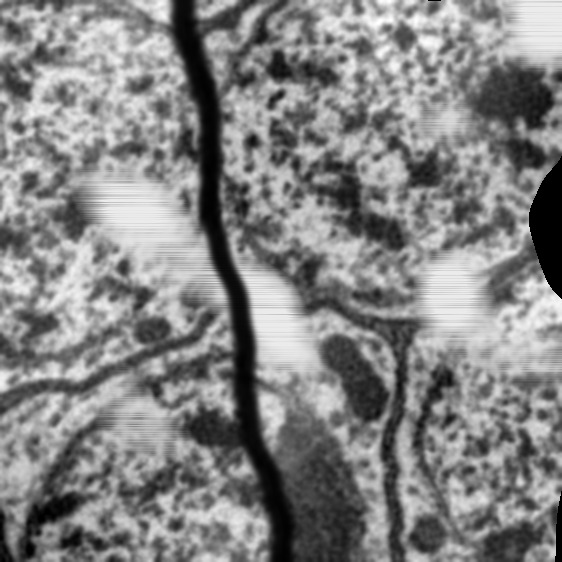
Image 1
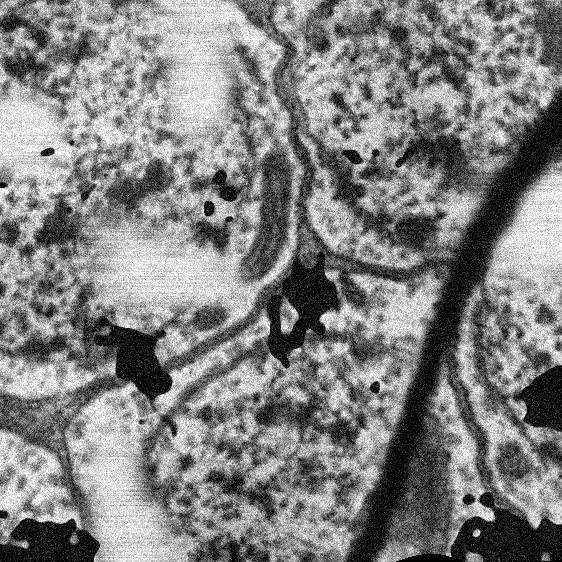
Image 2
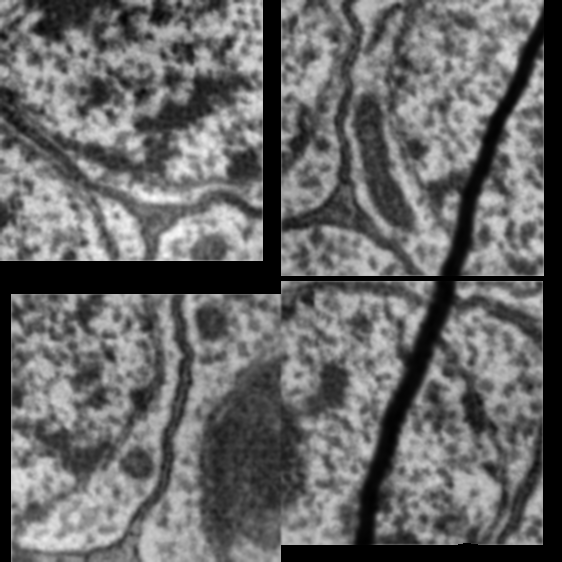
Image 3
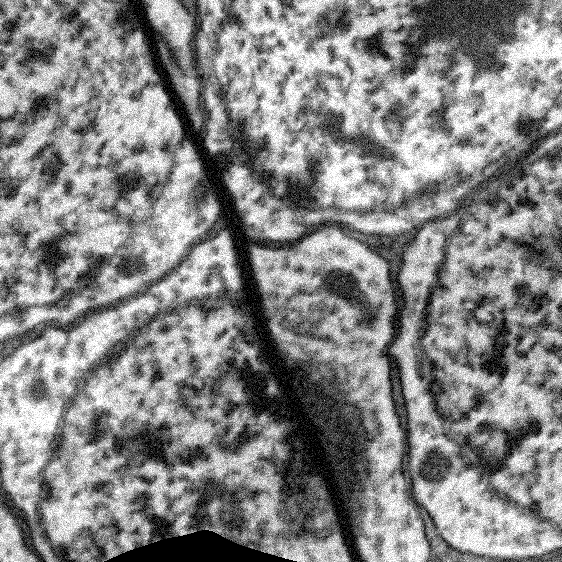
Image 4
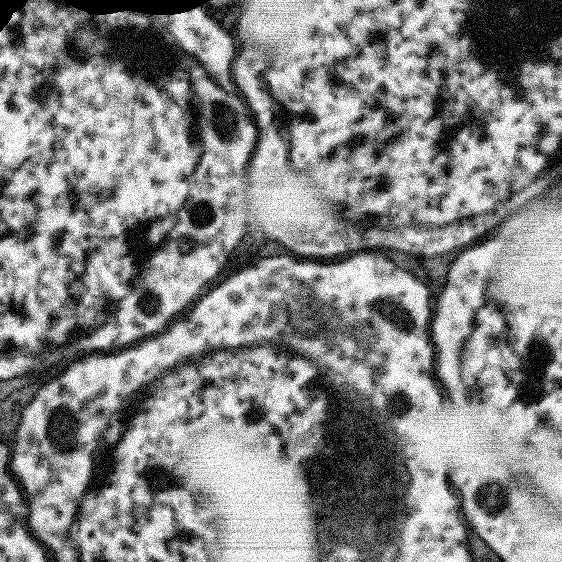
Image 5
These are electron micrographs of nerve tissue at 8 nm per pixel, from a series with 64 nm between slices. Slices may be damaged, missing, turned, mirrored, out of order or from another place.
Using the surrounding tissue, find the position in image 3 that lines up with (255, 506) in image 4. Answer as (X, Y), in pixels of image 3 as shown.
(334, 499)

